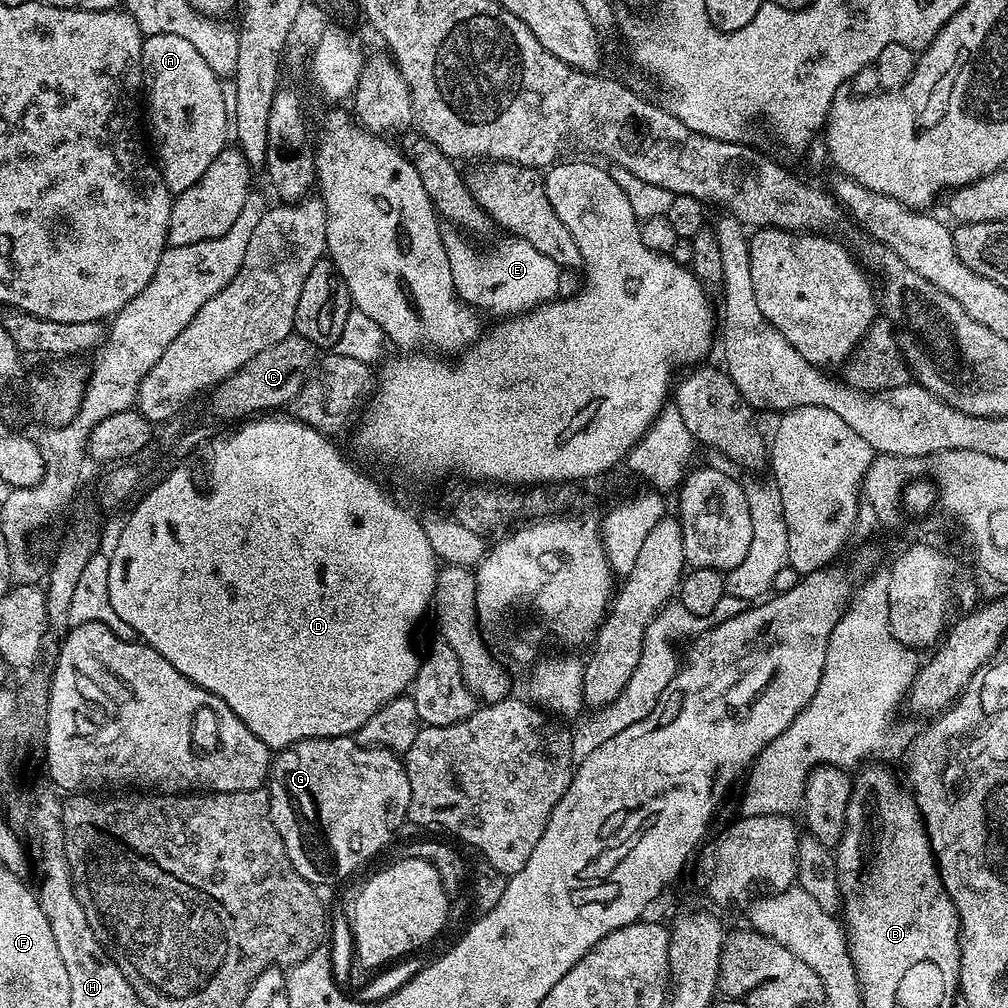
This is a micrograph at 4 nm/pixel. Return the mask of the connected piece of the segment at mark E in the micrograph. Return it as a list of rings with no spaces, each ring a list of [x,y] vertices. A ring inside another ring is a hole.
[[[452,228],[452,244],[460,248],[460,272],[456,272],[456,264],[450,264],[451,280],[456,295],[469,306],[489,308],[494,315],[500,316],[496,318],[504,318],[519,310],[551,303],[559,295],[562,270],[552,258],[547,258],[525,240],[510,240],[510,243],[481,257],[472,250],[470,242]]]

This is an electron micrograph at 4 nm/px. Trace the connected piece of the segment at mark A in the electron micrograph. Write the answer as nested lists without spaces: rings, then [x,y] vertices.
[[[178,34],[144,36],[142,66],[146,100],[152,103],[158,167],[168,191],[179,194],[199,184],[202,174],[226,147],[224,139],[230,136],[230,114],[224,105],[226,92],[220,89],[221,77],[206,66],[206,58]]]

